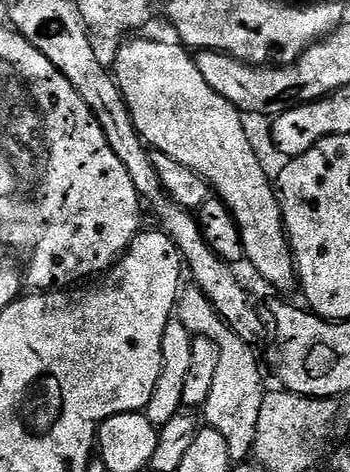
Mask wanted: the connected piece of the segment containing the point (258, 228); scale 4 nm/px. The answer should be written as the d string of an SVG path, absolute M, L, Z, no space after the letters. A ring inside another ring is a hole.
M136 39L128 43L116 55L114 74L116 84L124 95L130 117L138 129L141 139L153 152L170 157L186 169L194 169L194 173L208 182L215 198L220 199L234 217L240 230L244 259L252 262L252 267L272 287L280 291L288 291L297 282L296 261L292 258L292 246L284 233L284 218L278 192L273 180L268 179L252 143L248 140L248 131L244 128L245 116L226 101L210 85L206 85L202 73L198 73L195 58L179 42L159 43L156 39Z

